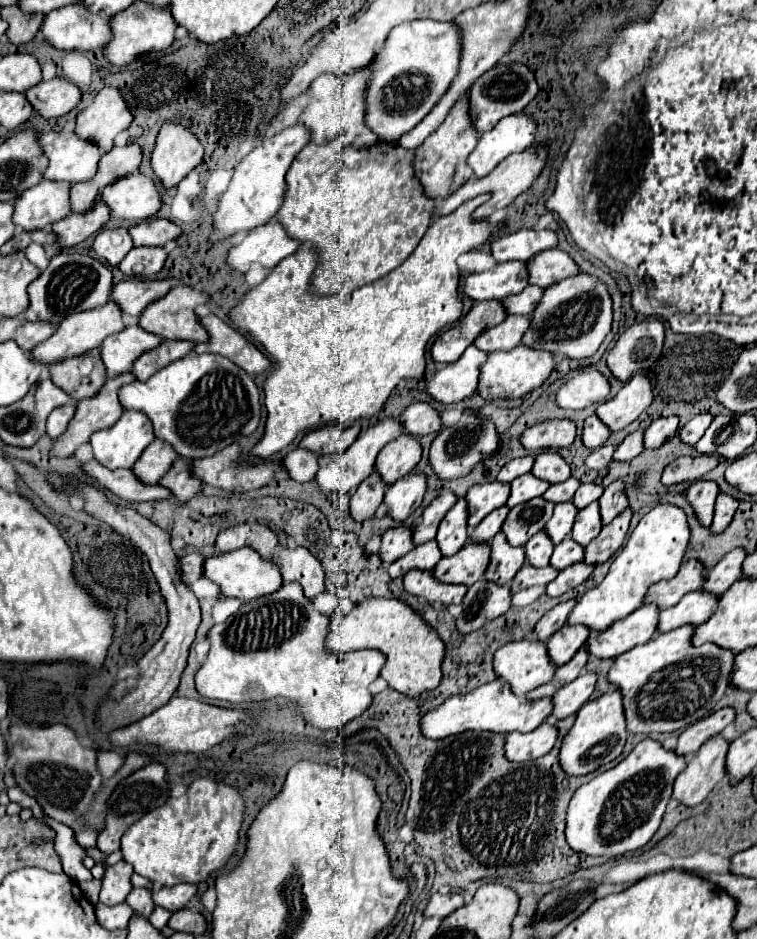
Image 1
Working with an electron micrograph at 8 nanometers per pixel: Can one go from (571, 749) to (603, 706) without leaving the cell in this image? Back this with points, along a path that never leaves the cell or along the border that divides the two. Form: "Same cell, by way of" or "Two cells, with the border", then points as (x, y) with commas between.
Same cell, by way of (599, 714)

